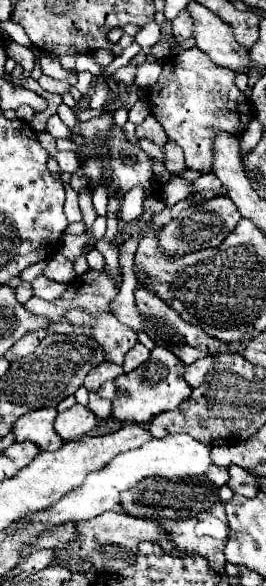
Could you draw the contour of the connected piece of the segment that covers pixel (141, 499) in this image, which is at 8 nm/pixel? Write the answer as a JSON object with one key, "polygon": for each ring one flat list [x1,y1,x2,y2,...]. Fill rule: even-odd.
{"polygon":[[146,477,142,479,136,487,124,491,120,495,120,507,124,509,126,515,140,517,140,519,150,519,150,521,162,521,172,519,172,521,182,521,196,517,200,511,206,511,218,503,218,487,210,483,206,477,202,479,178,479,178,481,166,481,162,477]]}

